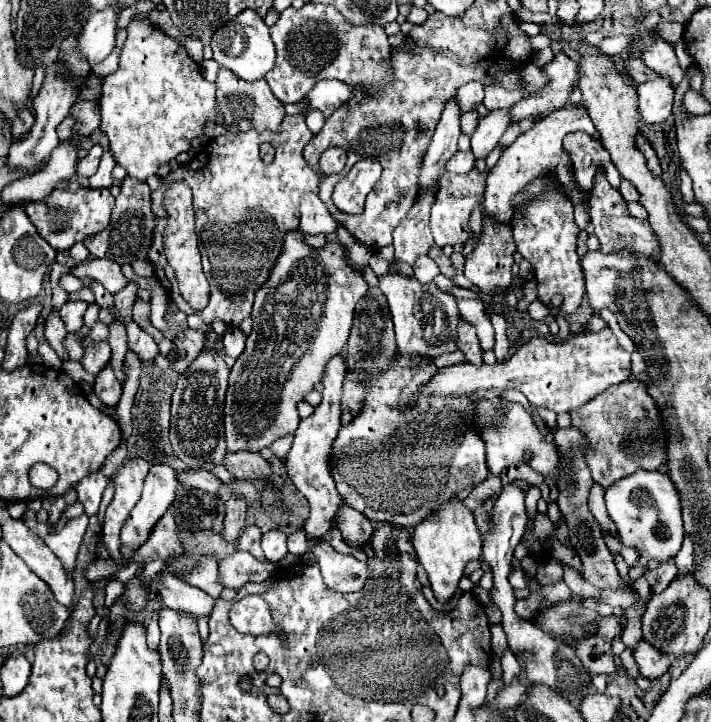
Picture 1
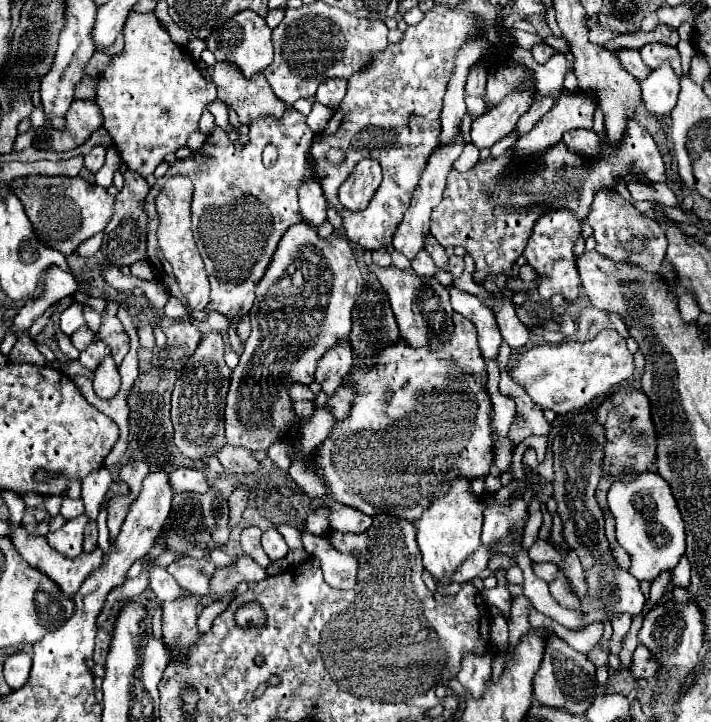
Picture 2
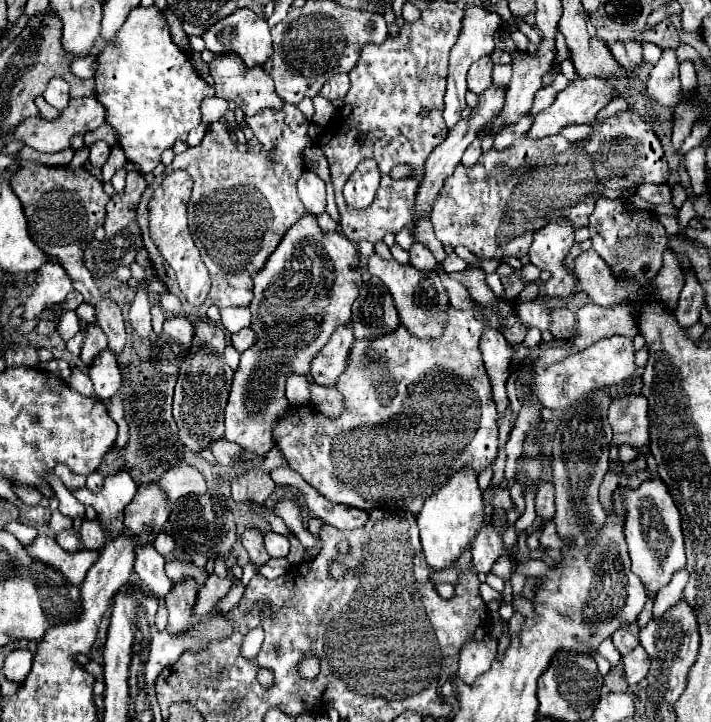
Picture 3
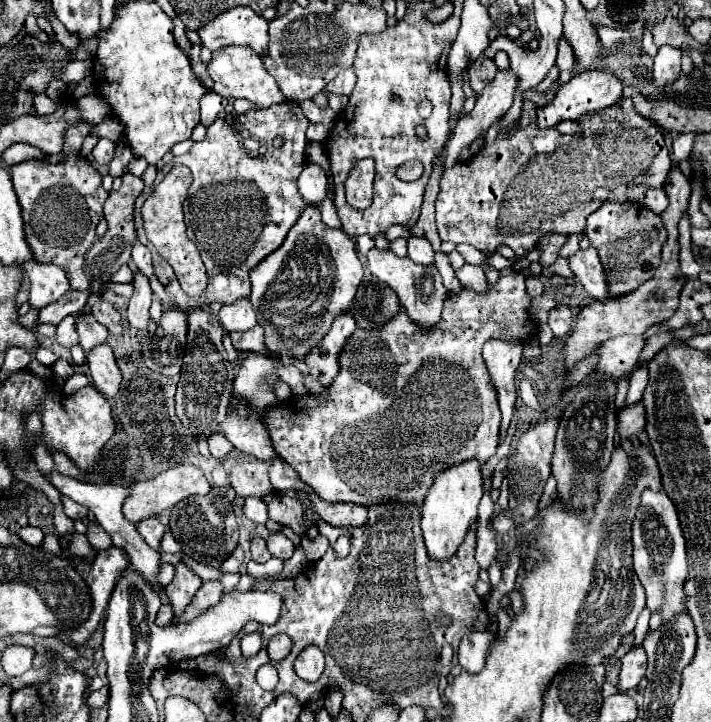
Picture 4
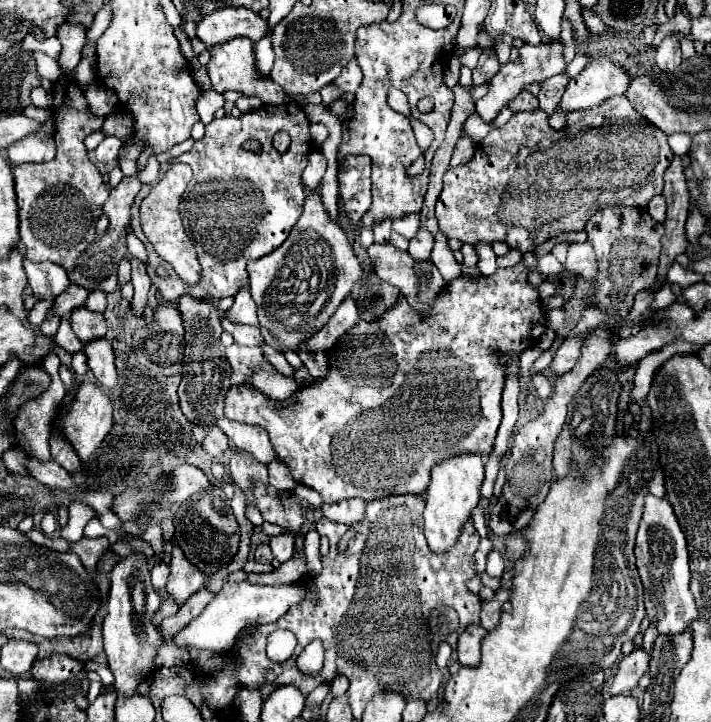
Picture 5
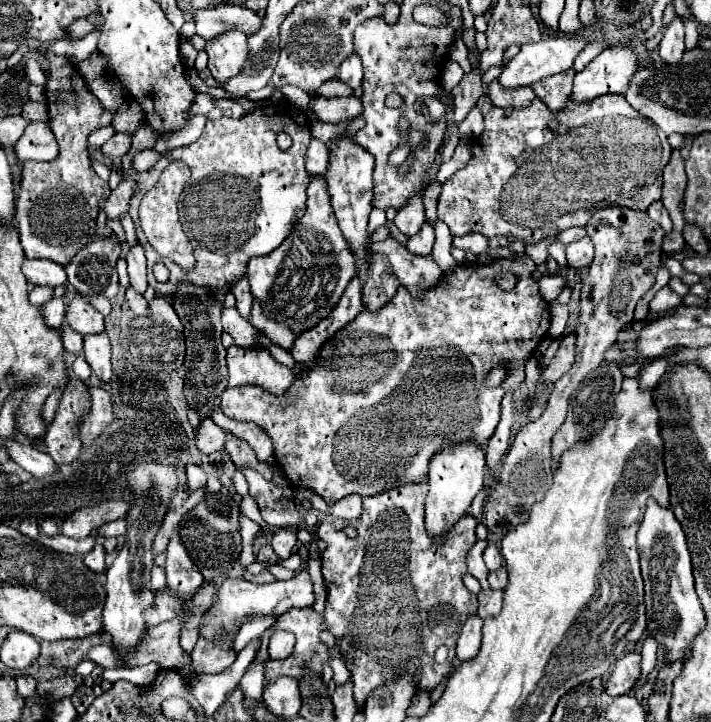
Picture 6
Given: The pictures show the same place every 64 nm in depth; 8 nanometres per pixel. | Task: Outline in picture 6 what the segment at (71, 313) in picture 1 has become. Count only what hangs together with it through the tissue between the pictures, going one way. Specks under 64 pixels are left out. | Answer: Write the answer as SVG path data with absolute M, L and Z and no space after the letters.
M66 322L60 328L60 338L62 338L62 344L64 344L64 348L68 352L72 352L72 354L80 354L82 352L82 336L76 334Z

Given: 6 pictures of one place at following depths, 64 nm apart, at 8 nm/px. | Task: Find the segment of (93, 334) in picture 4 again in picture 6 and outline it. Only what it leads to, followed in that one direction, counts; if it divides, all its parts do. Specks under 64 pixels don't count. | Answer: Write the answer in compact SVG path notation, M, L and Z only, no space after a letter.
M76 296L68 304L66 322L72 330L76 330L82 336L104 332L104 316L100 312L96 312L84 296Z

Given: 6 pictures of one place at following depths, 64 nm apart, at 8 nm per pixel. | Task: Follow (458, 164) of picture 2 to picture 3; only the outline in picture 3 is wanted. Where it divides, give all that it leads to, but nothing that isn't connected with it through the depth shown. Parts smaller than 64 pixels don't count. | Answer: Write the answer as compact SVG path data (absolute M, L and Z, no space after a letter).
M474 140L472 142L472 146L468 146L468 150L464 152L464 156L462 156L462 160L460 160L460 164L462 166L474 166L476 164L476 160L480 158L480 154L482 154L482 150L480 150L480 142L478 140Z

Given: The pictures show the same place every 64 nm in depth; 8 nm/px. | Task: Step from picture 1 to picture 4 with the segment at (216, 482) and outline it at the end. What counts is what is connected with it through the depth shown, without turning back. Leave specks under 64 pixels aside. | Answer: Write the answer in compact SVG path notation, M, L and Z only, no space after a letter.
M176 466L176 468L160 472L156 478L148 480L148 482L134 482L132 484L132 494L128 496L128 502L124 502L124 516L130 522L136 524L140 520L146 520L150 516L160 514L168 506L174 506L176 502L180 502L188 496L208 494L208 492L210 492L210 486L208 486L208 480L204 478L200 468L196 468L196 466Z

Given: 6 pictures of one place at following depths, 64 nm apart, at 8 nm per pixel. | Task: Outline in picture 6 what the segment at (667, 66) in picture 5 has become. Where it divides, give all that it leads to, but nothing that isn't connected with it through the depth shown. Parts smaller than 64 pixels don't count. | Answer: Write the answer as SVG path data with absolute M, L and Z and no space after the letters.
M676 16L664 32L664 38L658 46L658 56L664 64L678 64L682 60L682 54L684 54L684 24L682 18Z

